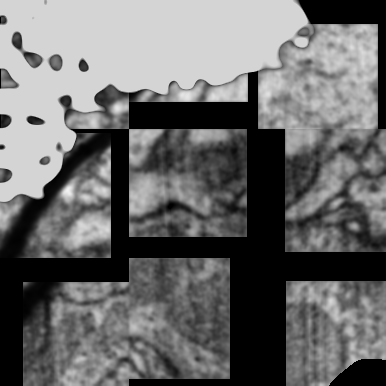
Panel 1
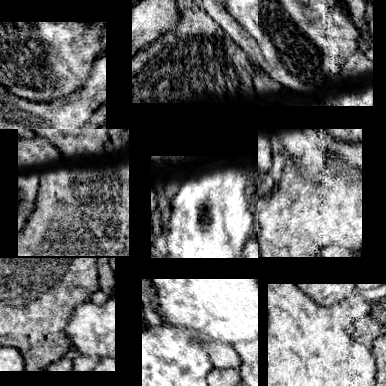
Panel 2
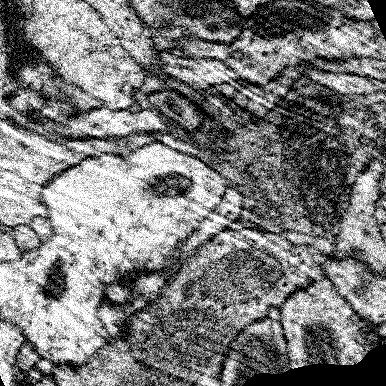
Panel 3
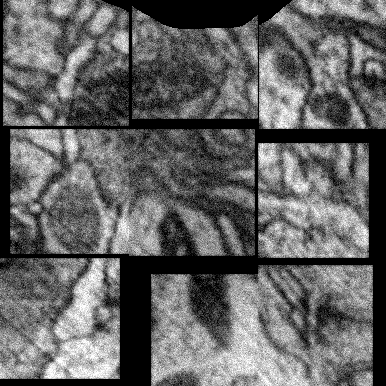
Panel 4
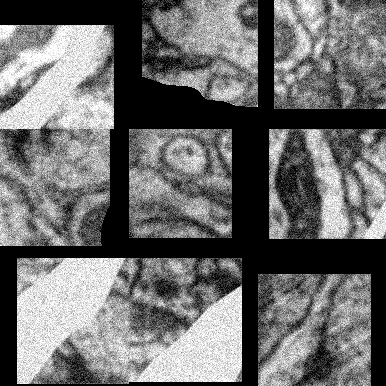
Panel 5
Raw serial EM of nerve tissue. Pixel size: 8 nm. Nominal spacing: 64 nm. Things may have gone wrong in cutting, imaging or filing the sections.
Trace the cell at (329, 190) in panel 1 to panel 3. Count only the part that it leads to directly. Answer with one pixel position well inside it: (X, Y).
(43, 229)

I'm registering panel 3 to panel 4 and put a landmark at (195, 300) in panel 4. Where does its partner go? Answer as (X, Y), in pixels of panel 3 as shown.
(123, 216)

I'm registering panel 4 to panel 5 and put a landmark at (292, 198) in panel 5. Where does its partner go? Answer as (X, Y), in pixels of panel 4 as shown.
(206, 318)

